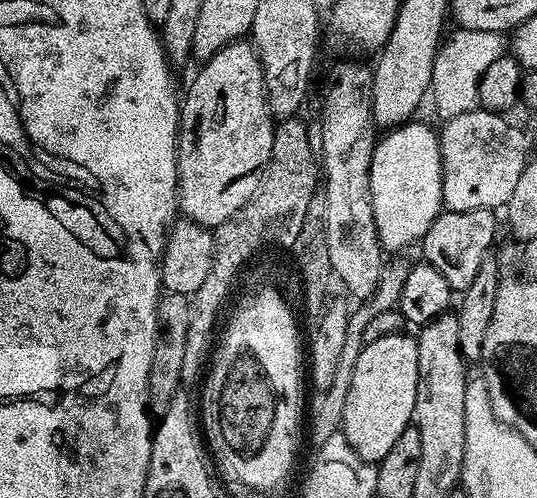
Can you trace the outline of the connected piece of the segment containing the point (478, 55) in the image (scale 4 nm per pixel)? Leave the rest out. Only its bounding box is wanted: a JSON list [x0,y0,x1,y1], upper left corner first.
[430,27,504,119]

